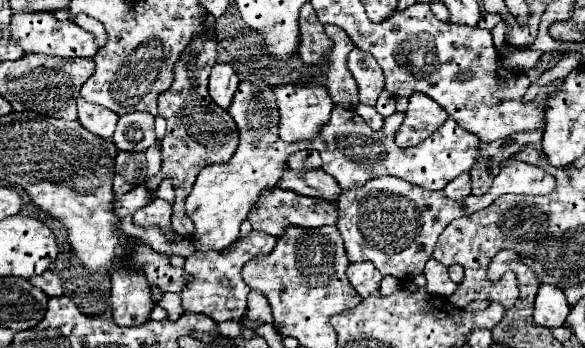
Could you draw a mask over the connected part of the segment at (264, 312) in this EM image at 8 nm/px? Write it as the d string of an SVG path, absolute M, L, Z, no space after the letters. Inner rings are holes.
M252 290L248 296L248 318L256 324L256 322L272 322L272 308L268 304L268 300Z

